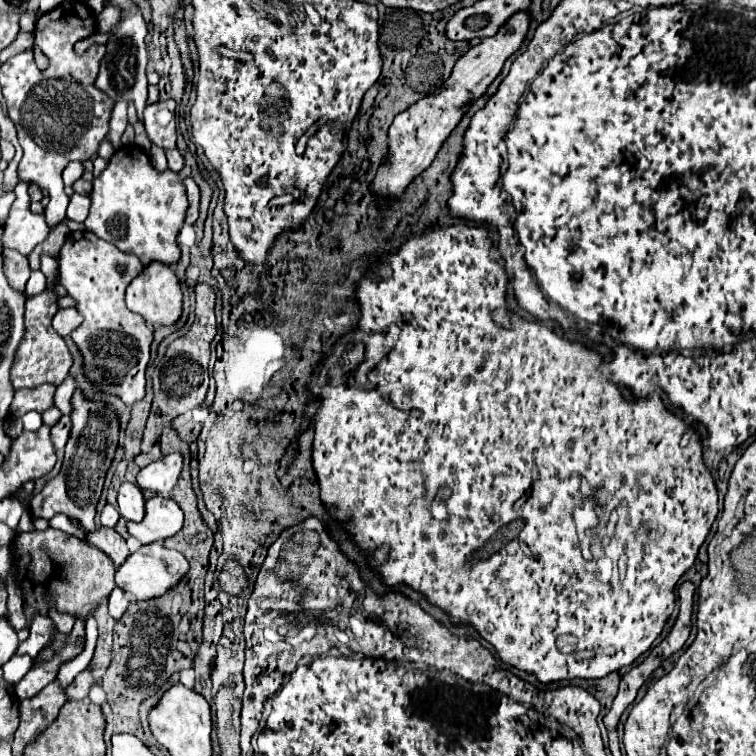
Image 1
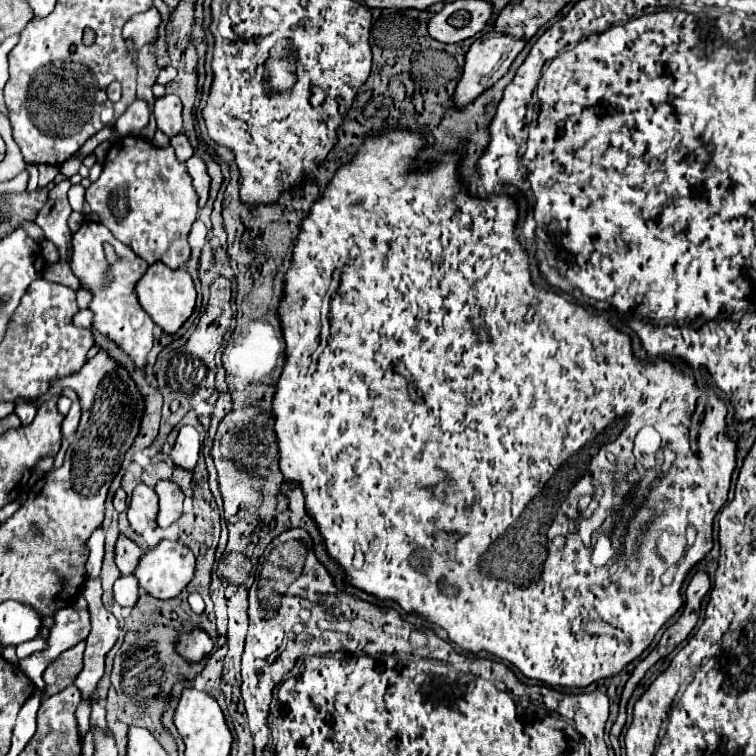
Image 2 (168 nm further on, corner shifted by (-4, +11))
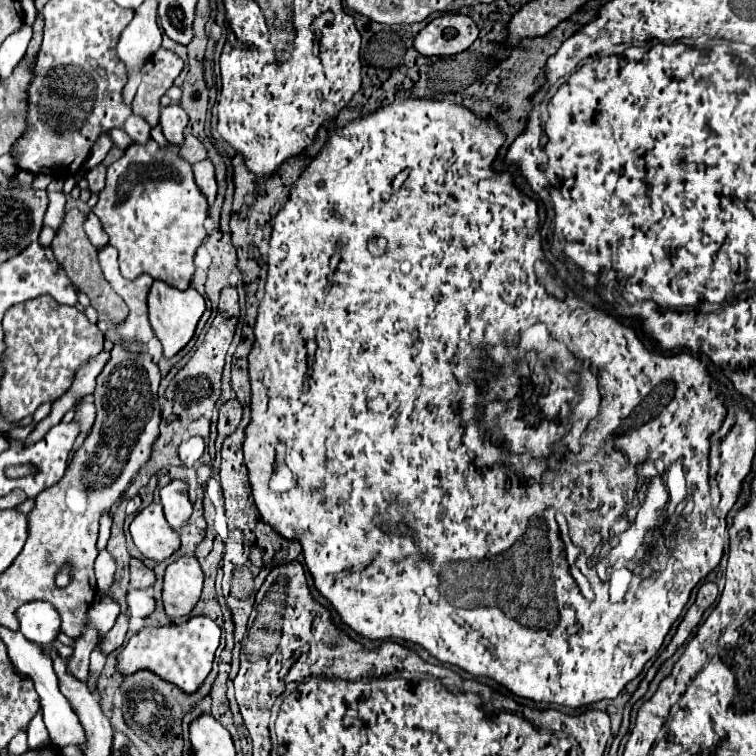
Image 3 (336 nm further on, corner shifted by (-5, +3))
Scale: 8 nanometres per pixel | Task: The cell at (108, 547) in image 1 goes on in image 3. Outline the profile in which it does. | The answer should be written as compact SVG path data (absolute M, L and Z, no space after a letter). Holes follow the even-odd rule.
M138 559L130 561L130 587L134 587L134 589L146 589L146 587L152 587L154 581L156 581L156 577L154 577L152 569L148 569Z

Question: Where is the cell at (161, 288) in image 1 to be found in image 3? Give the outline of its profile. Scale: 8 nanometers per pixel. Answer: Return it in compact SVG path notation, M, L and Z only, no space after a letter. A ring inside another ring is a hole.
M154 281L150 295L148 295L148 313L150 313L150 325L154 329L154 335L162 343L164 357L170 359L180 349L184 349L186 343L192 339L196 325L204 313L204 297L192 287L186 291L178 291L164 281Z

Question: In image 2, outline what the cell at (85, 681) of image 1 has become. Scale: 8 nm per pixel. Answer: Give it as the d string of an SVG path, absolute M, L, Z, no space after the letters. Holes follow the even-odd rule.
M89 579L85 581L85 589L83 589L83 595L89 603L89 613L91 613L91 633L87 637L87 649L85 649L85 659L83 659L83 671L79 673L79 677L75 679L75 685L79 687L81 695L83 695L83 701L77 708L76 717L79 725L79 734L81 738L85 736L89 729L89 719L91 714L91 705L88 701L89 695L95 691L99 679L103 677L103 659L107 655L107 651L115 645L117 637L119 637L119 625L117 625L117 619L103 607L101 603L101 595L103 595L103 589L101 589L101 581L99 579Z

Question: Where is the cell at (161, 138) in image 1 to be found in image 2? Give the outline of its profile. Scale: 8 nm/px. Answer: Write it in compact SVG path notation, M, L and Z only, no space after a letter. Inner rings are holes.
M167 93L155 99L153 115L155 115L157 127L167 137L175 137L177 133L181 133L181 99L179 97Z

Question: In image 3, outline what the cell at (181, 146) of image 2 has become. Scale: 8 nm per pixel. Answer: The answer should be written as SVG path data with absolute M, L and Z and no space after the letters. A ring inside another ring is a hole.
M186 133L186 137L184 137L184 145L182 145L182 149L180 149L178 153L180 153L184 159L188 159L190 163L202 161L202 159L208 157L206 147L202 145L202 141L196 139L192 133Z

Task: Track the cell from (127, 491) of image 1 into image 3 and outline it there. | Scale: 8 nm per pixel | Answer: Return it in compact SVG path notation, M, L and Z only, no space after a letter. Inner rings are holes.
M150 503L136 513L130 533L138 551L152 561L164 561L180 549L180 537L164 519L160 503Z

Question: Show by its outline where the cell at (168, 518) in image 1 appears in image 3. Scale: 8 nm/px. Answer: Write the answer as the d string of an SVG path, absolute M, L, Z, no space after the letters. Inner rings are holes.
M172 479L166 487L160 489L160 503L164 507L164 515L172 529L178 529L184 523L184 519L192 515L188 485L180 479Z

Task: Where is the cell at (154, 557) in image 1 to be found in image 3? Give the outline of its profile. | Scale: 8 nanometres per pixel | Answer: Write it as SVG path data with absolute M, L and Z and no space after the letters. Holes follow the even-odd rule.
M184 555L176 563L172 563L166 569L164 589L162 589L166 613L170 617L188 615L200 599L202 581L204 575L194 555Z

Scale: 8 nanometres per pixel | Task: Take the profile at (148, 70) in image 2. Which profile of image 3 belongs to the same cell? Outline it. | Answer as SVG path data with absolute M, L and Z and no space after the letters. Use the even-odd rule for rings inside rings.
M160 47L142 67L142 83L132 101L132 113L144 117L152 127L158 125L160 115L160 97L172 87L174 79L182 73L184 61Z

